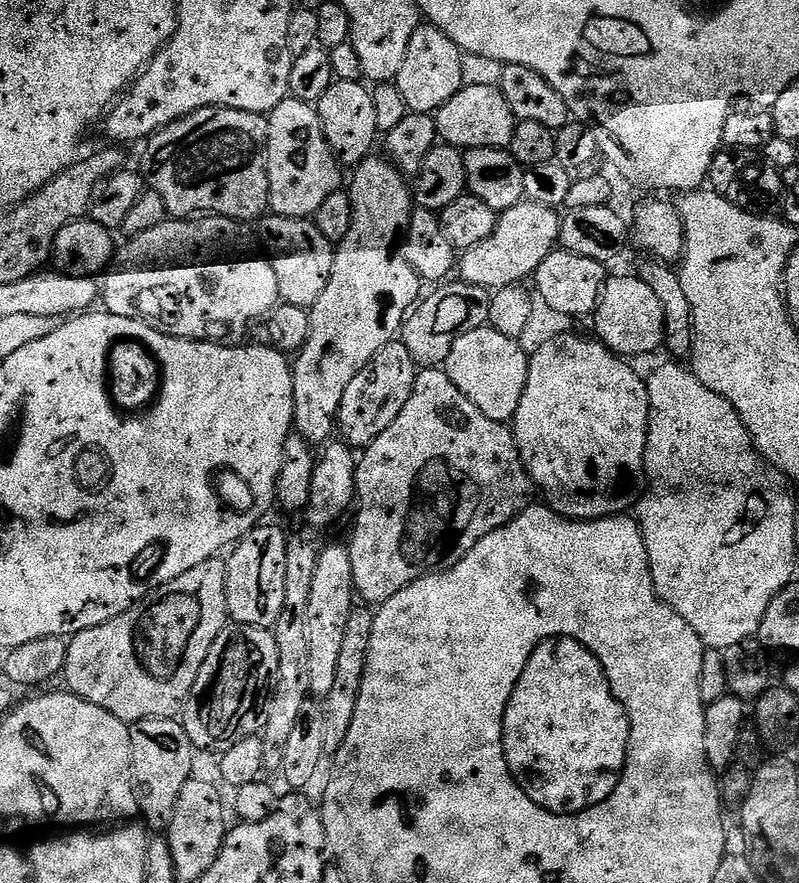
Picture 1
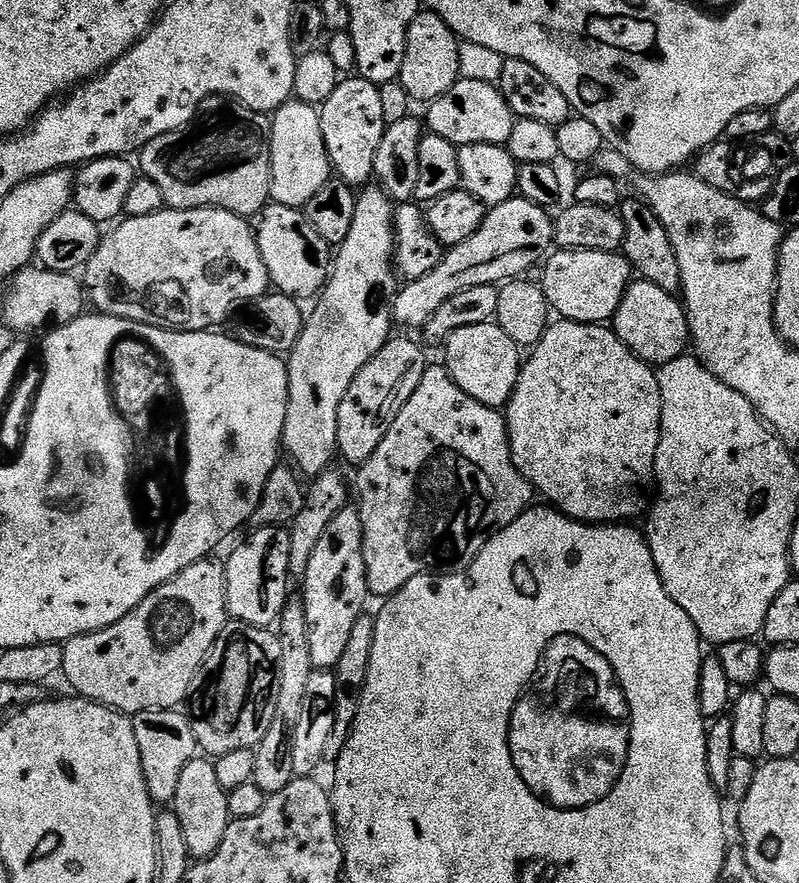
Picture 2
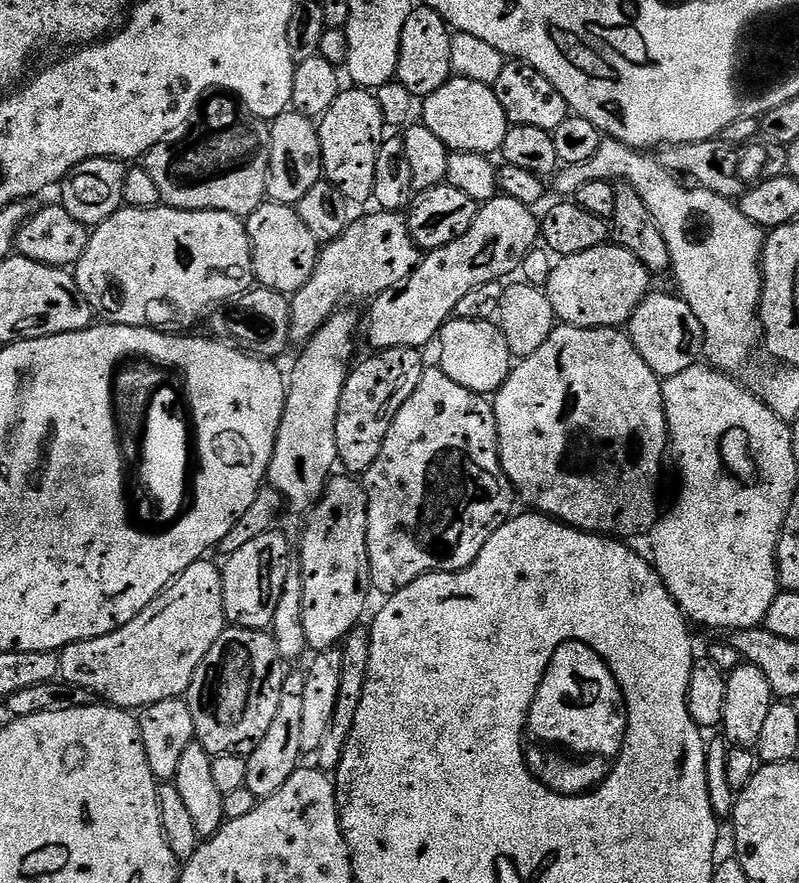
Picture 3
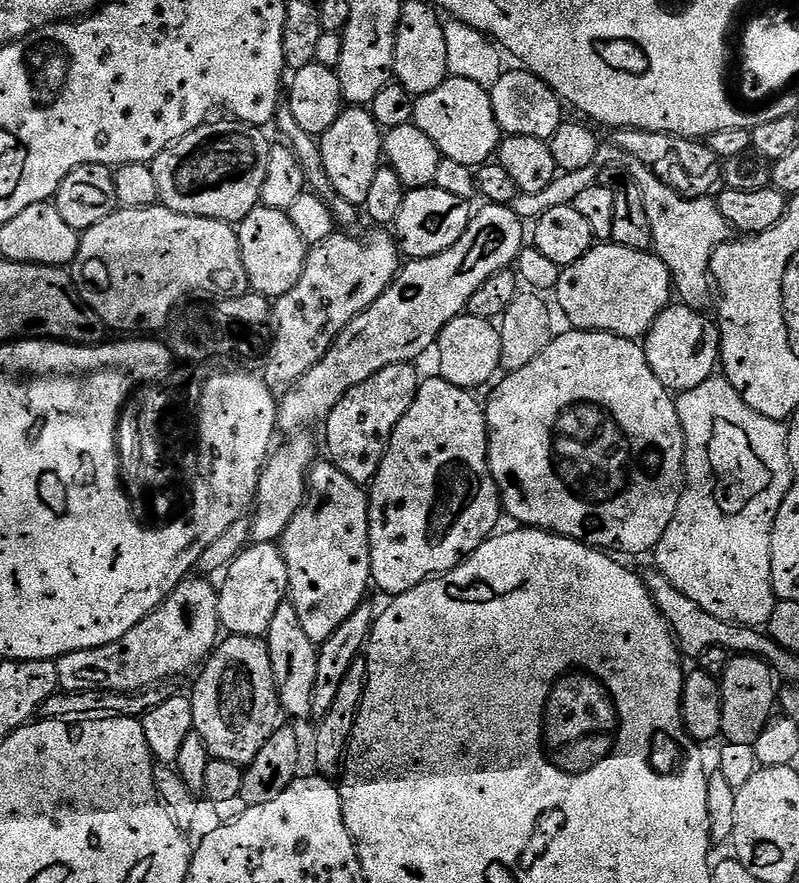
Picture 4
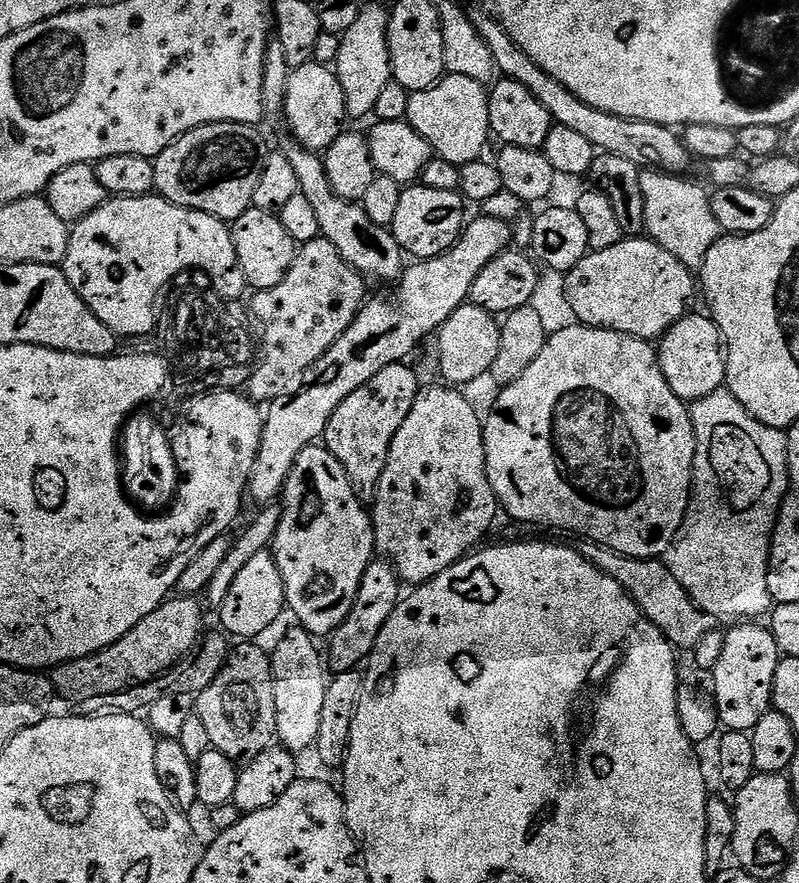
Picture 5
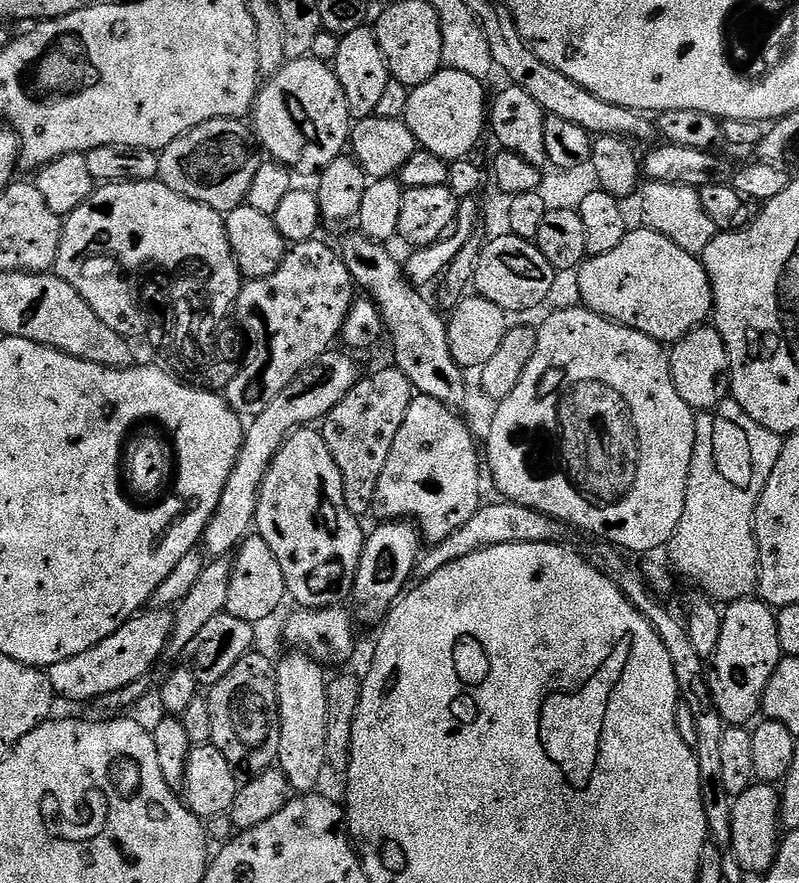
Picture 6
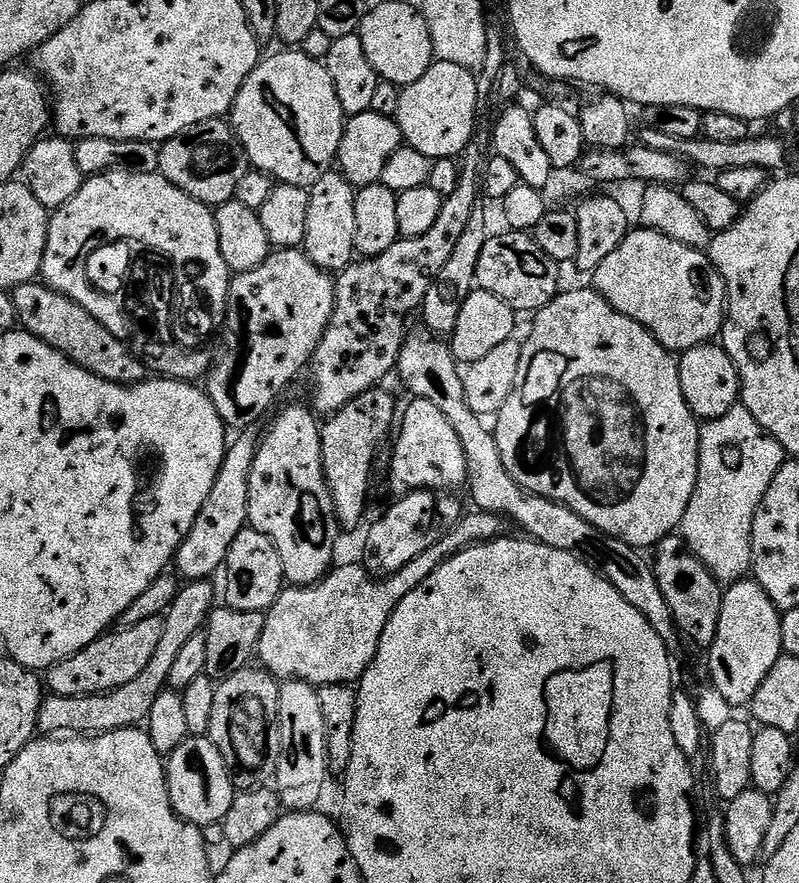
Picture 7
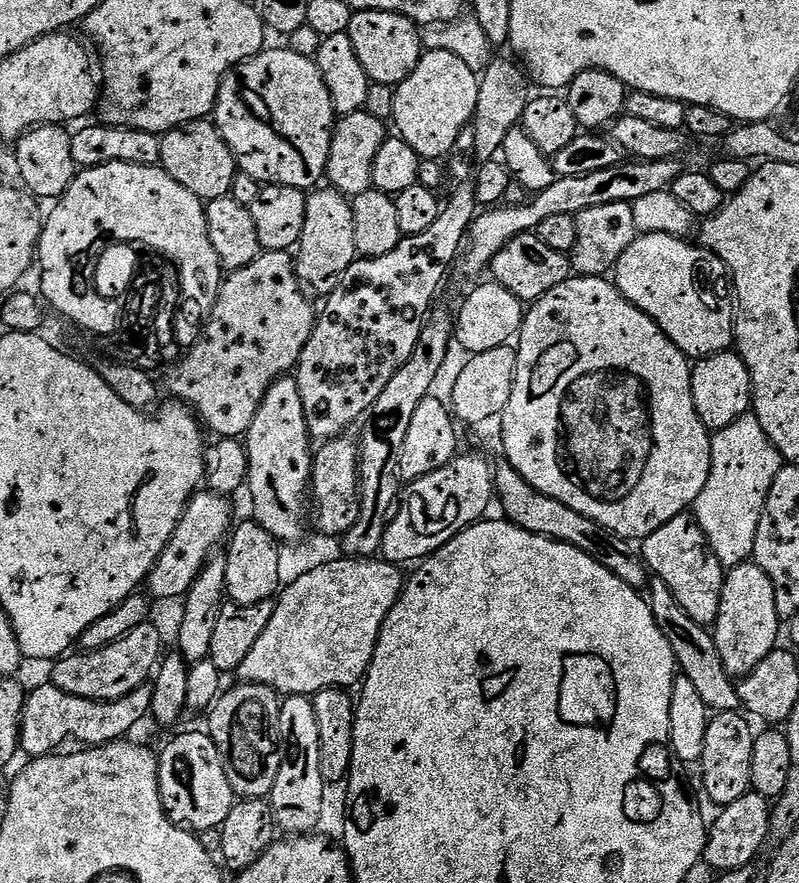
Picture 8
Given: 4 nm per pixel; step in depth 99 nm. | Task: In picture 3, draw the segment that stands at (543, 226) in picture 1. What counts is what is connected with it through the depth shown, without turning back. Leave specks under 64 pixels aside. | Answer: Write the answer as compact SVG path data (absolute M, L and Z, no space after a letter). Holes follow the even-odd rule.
M505 194L497 197L494 200L487 201L487 203L485 203L483 207L477 211L474 222L470 226L470 230L466 230L466 234L462 234L457 240L450 242L444 248L437 248L435 250L429 251L427 255L421 259L420 265L418 265L418 267L412 271L412 275L404 281L401 287L391 292L383 292L382 295L375 297L375 299L371 301L370 307L372 307L372 309L370 309L368 312L368 340L373 344L373 349L383 350L385 348L415 348L417 350L424 350L424 347L426 347L427 344L431 342L431 340L433 343L433 341L439 337L441 328L443 328L449 320L453 319L456 308L462 302L462 298L466 298L471 294L471 292L475 292L477 288L481 288L487 284L494 284L503 281L505 279L503 276L510 275L511 272L514 271L515 268L527 258L528 251L530 251L531 248L535 246L536 240L538 244L538 237L542 232L542 224L538 219L538 216L535 216L534 213L536 212L533 211L531 207L528 207L512 199Z

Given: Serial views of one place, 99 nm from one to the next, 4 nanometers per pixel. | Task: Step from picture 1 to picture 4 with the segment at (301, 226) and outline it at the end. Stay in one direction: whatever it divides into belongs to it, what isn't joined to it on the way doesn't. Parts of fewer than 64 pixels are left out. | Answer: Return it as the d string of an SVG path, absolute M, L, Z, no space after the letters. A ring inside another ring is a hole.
M258 206L250 210L250 214L246 214L246 218L240 221L236 237L240 243L242 266L246 266L246 278L251 291L260 296L275 298L294 290L294 286L298 286L298 278L302 278L302 270L306 266L310 245L304 241L302 234L298 234L298 229L294 226L294 222L290 222L285 209Z

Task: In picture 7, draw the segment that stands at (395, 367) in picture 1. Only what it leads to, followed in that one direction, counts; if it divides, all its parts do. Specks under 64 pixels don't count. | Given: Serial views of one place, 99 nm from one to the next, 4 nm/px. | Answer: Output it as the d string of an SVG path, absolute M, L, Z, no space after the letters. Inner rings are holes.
M377 386L369 392L364 392L358 398L354 398L342 410L332 413L323 421L320 430L322 442L322 458L324 459L324 477L328 483L328 489L332 491L332 497L336 503L336 517L340 520L340 527L345 533L352 532L364 520L364 511L368 508L368 491L372 488L372 463L384 444L384 439L393 431L398 420L398 408L396 412L396 400L387 392L387 387Z

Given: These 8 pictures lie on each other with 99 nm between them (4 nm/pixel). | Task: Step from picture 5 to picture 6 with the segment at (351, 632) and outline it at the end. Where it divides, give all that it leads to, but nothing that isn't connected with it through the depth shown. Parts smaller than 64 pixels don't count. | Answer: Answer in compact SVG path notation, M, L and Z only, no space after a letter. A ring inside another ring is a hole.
M393 520L380 522L377 525L373 532L367 533L364 541L350 604L354 609L355 619L359 623L361 620L364 624L379 625L405 591L406 585L409 583L407 580L413 579L416 561L422 555L422 537L415 523L412 522Z

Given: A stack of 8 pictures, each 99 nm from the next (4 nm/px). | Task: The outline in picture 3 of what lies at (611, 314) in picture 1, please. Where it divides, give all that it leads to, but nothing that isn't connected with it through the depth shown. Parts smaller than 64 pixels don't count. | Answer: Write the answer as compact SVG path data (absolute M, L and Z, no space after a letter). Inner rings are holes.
M655 292L645 296L636 307L632 319L626 325L626 334L638 354L642 354L646 366L650 366L656 376L667 378L682 374L684 370L701 363L704 356L704 331L688 303L680 299L679 295L667 296L664 292Z

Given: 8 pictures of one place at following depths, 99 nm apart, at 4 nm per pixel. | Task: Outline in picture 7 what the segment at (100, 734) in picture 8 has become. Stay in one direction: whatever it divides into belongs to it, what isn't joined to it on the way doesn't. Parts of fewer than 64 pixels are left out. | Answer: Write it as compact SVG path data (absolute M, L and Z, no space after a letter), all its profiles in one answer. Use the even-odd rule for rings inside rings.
M211 579L193 580L181 587L162 617L164 633L158 642L158 650L154 650L150 666L146 666L146 670L142 670L142 674L138 674L134 682L126 682L126 686L118 686L112 692L103 692L97 696L49 695L40 707L39 731L44 734L99 734L143 725L158 694L168 688L170 670L174 667L178 653L186 647L186 641L194 638L194 634L201 632L207 625L208 615L212 613L218 600L217 585L215 588L212 583Z

